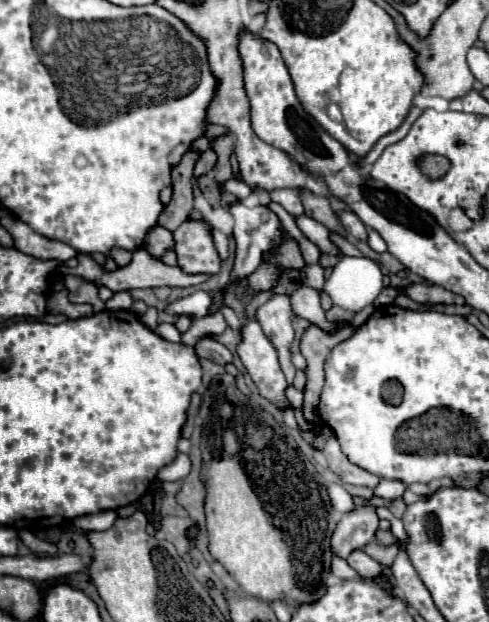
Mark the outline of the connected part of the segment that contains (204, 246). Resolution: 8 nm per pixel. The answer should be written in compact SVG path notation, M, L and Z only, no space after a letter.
M186 220L174 230L174 248L178 266L186 274L216 274L220 270L220 256L214 250L210 224L206 220Z

